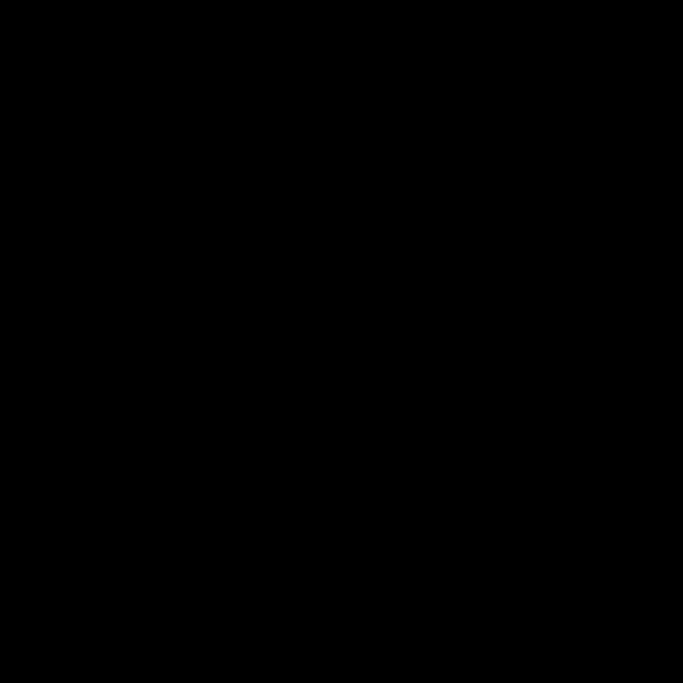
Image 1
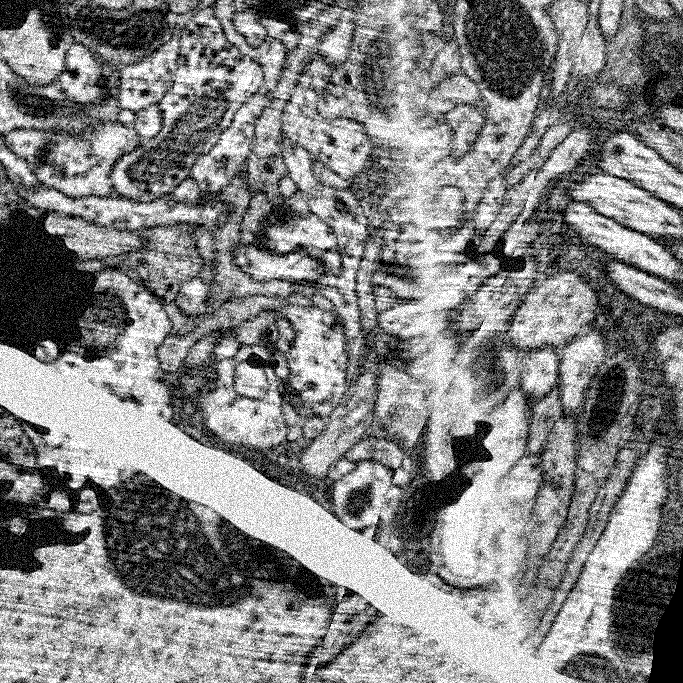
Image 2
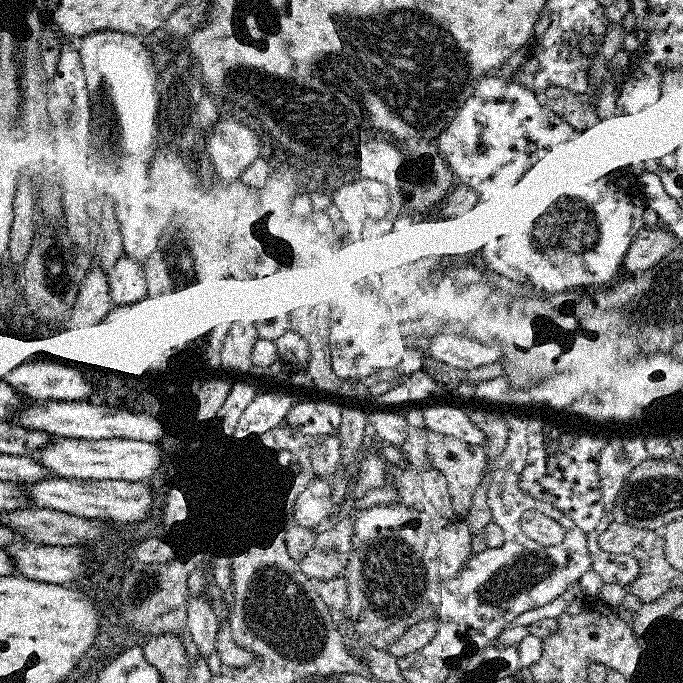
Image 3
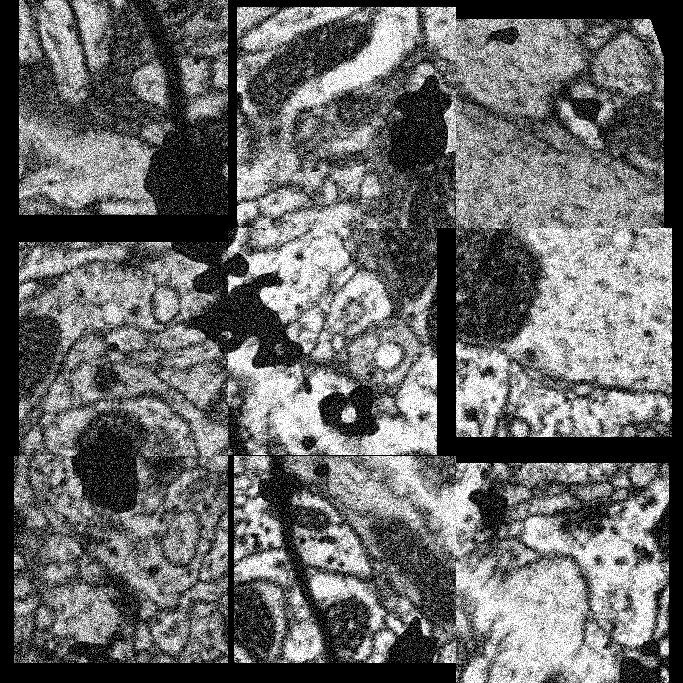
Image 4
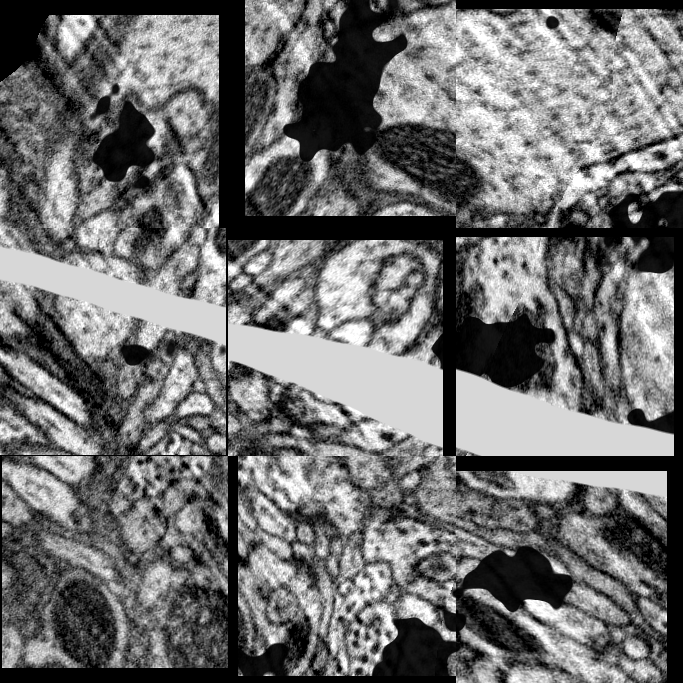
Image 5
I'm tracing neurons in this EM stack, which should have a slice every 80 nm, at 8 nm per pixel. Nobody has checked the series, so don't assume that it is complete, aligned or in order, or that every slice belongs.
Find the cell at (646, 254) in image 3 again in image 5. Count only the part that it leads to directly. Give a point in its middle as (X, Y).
(599, 498)

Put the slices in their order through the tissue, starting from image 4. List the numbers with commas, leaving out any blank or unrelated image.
4, 3, 2, 5

